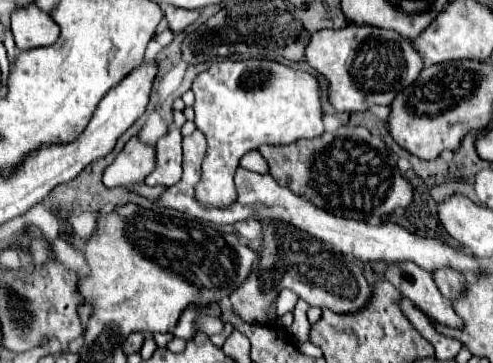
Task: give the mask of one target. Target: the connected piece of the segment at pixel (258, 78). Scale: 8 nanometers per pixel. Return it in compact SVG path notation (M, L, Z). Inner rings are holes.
M220 60L196 76L192 92L196 96L194 124L200 132L204 132L208 142L208 150L202 160L202 178L196 186L196 200L206 208L228 208L236 202L234 172L246 152L256 150L260 144L292 144L300 138L312 140L324 132L318 80L308 72L292 70L272 60Z

